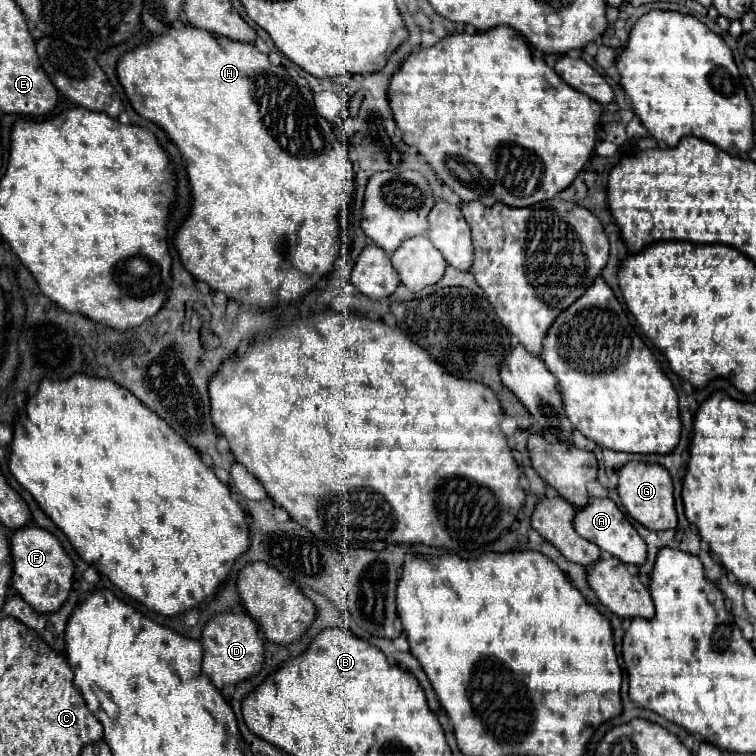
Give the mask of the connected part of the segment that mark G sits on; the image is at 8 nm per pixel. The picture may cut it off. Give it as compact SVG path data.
M628 462L618 468L618 496L626 512L650 530L668 530L676 528L678 518L674 510L674 496L672 496L672 478L668 470L660 464L650 462Z

